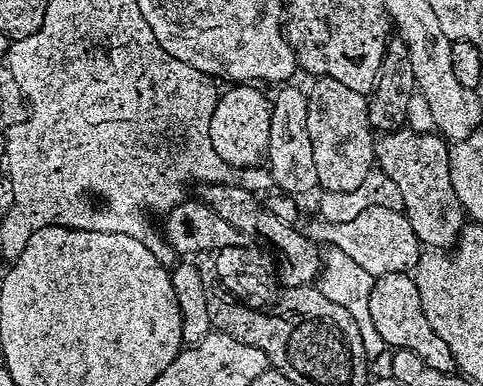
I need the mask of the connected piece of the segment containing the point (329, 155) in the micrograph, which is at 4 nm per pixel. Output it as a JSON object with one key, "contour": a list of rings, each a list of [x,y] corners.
{"contour":[[[324,76],[319,101],[308,100],[307,130],[313,143],[313,163],[317,167],[317,182],[332,193],[361,187],[365,175],[373,171],[377,158],[376,134],[367,118],[367,97],[345,87],[345,83]]]}

